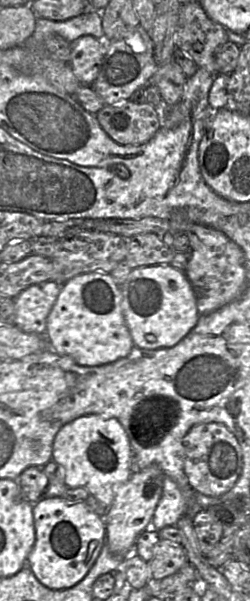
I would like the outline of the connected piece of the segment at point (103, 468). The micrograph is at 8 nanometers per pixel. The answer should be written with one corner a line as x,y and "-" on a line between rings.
97,414
80,416
56,433
52,444
52,461
61,466
68,487
82,487
102,505
109,508
116,488
132,475
130,472
131,446
128,436
113,417

